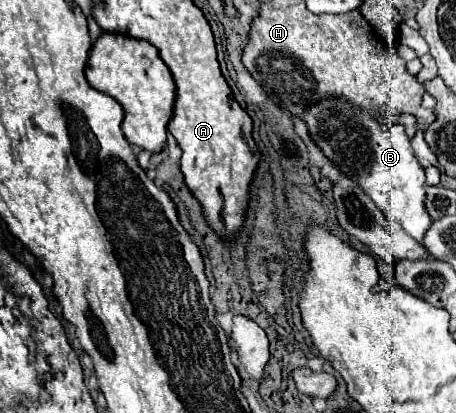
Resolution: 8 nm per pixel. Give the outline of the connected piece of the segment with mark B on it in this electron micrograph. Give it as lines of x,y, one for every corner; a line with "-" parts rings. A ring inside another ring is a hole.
326,98
308,106
300,116
310,132
310,138
324,152
324,156
356,186
360,186
374,204
384,212
386,220
398,222
412,238
422,242
432,226
424,208
424,168
420,166
402,124
390,124
388,130
382,122
368,112
350,104
346,98

